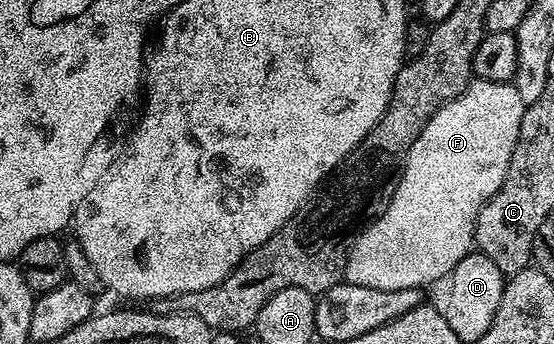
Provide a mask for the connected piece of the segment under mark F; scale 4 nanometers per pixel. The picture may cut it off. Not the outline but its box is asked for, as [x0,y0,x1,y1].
[346,78,524,290]

